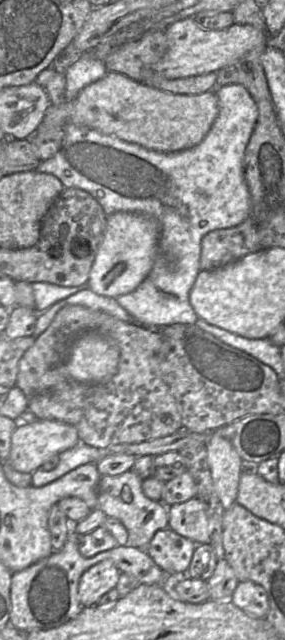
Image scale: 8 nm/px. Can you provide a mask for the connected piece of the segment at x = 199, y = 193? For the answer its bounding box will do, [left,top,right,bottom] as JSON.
[33,84,258,338]

